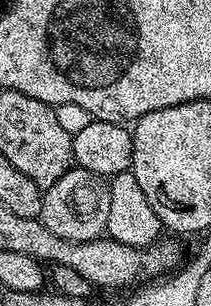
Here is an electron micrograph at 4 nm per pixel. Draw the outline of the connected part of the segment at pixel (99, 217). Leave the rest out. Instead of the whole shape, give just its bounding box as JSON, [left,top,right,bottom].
[40,166,111,244]

